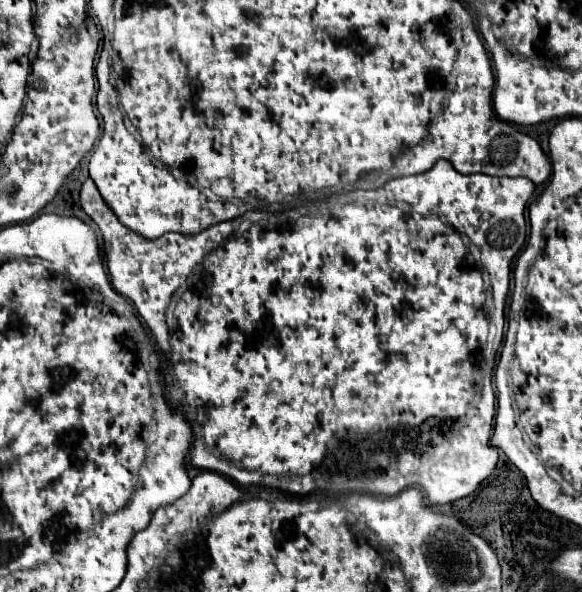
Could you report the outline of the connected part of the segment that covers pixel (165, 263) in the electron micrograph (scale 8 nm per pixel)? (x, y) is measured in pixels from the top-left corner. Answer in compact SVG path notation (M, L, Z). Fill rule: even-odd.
M438 161L430 171L422 175L408 175L408 177L392 179L384 187L376 190L357 189L352 193L334 195L328 201L316 201L306 207L298 207L298 209L284 211L284 213L268 215L266 211L248 211L246 215L234 221L212 225L198 235L166 233L160 239L144 241L144 237L130 231L116 219L116 215L102 201L92 179L86 179L80 187L80 205L96 221L96 225L100 227L104 235L104 253L106 253L112 287L120 295L132 299L138 315L151 329L150 332L162 353L171 353L172 347L172 355L168 357L168 363L164 369L166 397L174 409L182 411L182 415L192 427L193 441L190 461L194 467L222 473L234 479L238 485L264 485L264 483L258 483L260 479L258 471L250 471L250 469L260 469L262 473L274 473L276 477L294 479L294 483L276 481L276 483L270 483L268 487L276 487L276 489L300 493L300 495L310 493L310 491L332 491L332 493L356 491L356 493L374 493L374 495L396 495L407 487L416 486L426 493L426 499L430 501L430 505L444 505L444 503L452 503L456 499L470 495L494 471L496 461L498 461L498 451L488 443L490 435L494 432L494 415L496 415L496 395L490 377L495 367L494 359L498 347L504 339L507 306L505 303L508 297L508 285L510 285L510 265L512 265L512 259L520 253L520 249L526 243L528 228L524 207L528 199L532 197L534 197L534 183L528 179L462 175L462 173L456 173L456 169L448 161ZM450 225L458 233L468 235L468 239L476 248L474 254L477 258L474 260L481 273L472 267L468 249L464 247L460 235ZM446 263L450 265L442 269L442 265ZM482 275L484 279L489 279L487 280L488 292L492 298L487 300L487 310L486 289L484 289ZM182 285L186 287L186 291L182 293L182 297L178 299L174 307L176 325L170 327L169 331L166 325L166 309L168 309L172 295ZM190 285L194 287L194 291L188 291ZM220 457L226 457L234 463L220 463Z

